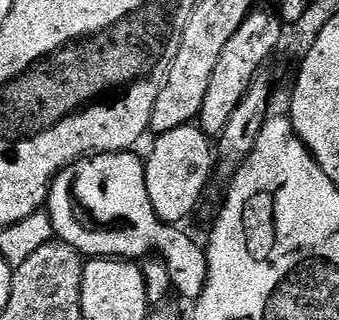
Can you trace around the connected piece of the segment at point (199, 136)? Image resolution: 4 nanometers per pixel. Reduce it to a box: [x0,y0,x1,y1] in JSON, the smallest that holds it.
[146,124,215,225]

